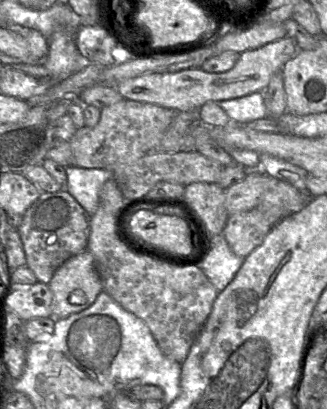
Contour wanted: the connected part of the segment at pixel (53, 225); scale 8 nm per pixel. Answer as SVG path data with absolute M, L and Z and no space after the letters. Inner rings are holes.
M66 190L58 192L43 192L25 211L18 226L23 249L26 257L26 266L35 274L37 281L48 284L57 269L69 258L87 250L90 233L90 215Z

